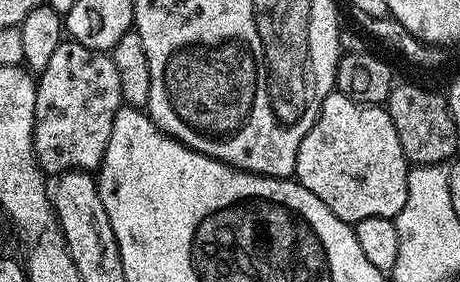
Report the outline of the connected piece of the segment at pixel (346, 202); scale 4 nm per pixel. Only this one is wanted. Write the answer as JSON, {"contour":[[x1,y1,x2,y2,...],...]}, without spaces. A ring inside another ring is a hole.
{"contour":[[333,90,298,146,295,179,314,198,322,198,334,215,354,226,362,218,390,220,398,215,406,206,409,167,387,107,359,104]]}

